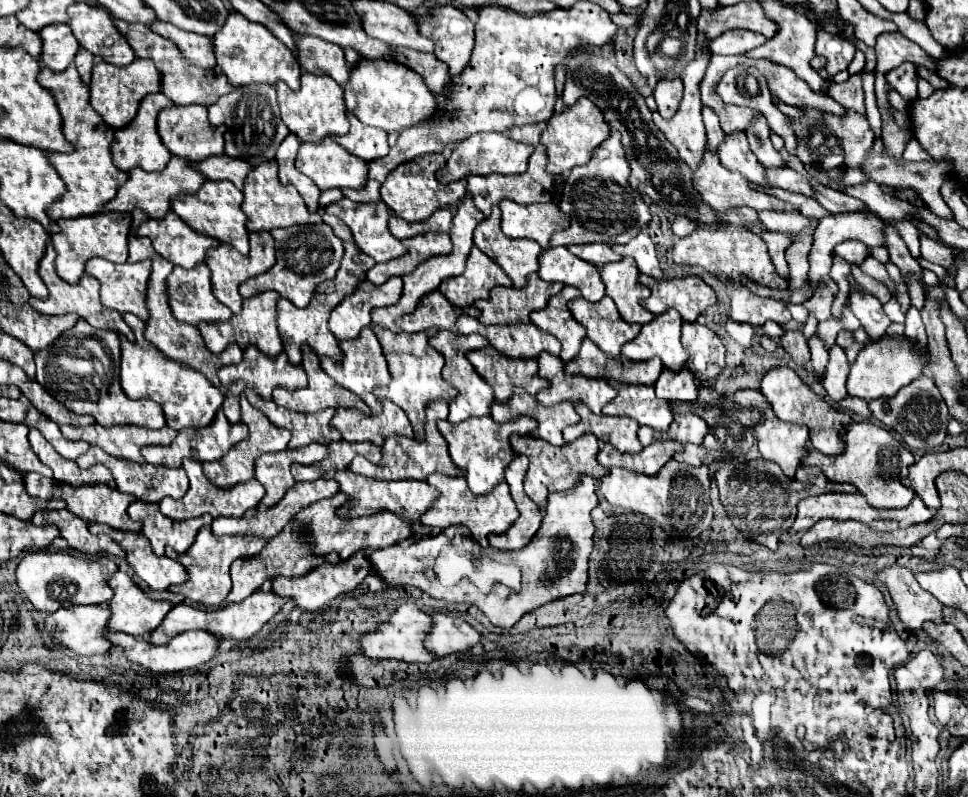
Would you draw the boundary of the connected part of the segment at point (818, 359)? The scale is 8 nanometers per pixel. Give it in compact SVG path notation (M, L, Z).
M814 336L808 340L808 344L810 344L810 352L812 352L812 370L816 372L818 378L822 378L826 364L828 364L828 348L824 344L820 344L818 338L814 338Z

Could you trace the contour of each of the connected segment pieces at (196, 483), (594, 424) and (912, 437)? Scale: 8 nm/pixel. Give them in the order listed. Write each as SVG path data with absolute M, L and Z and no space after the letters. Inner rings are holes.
M184 458L182 462L182 468L188 472L188 478L190 478L190 488L188 492L174 500L174 498L164 498L160 502L160 512L172 520L188 520L188 518L198 518L202 514L212 514L214 518L220 518L220 516L240 516L244 514L248 508L254 508L258 506L258 502L264 498L264 486L252 478L250 482L240 482L232 488L218 488L214 486L202 472L202 464L192 460L192 458Z
M576 402L576 412L580 414L580 422L576 426L564 428L564 440L572 442L580 438L586 432L592 432L598 440L612 444L620 452L640 452L642 444L636 438L638 422L628 418L628 416L604 416L604 414L594 414L584 402Z
M920 378L900 390L900 394L892 398L878 398L870 402L870 412L876 420L880 420L888 430L894 430L902 436L902 440L914 448L914 450L932 450L938 448L946 438L946 426L948 426L948 408L944 406L944 400L940 398L940 392L936 390L934 382L930 378Z

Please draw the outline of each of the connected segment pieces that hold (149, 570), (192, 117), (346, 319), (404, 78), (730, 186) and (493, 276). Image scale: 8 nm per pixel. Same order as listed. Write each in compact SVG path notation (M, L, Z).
M142 534L140 548L128 550L126 560L134 568L136 576L140 576L152 590L168 590L170 586L188 580L184 566L168 556L156 556L150 548L148 538L144 538Z
M206 106L164 108L158 114L158 134L172 156L180 156L190 162L200 162L208 156L216 156L216 154L224 152L224 138L222 138L224 134L220 128L216 128L208 122L208 108Z
M390 278L382 286L374 286L370 280L364 280L344 302L340 302L328 320L330 332L340 338L358 338L360 330L370 326L370 312L376 306L392 306L402 294L402 278Z
M360 58L350 68L350 80L344 88L346 108L364 124L382 128L386 132L416 126L432 116L436 110L436 98L424 86L424 80L408 66L392 60L368 60Z
M708 148L704 150L704 158L702 158L700 168L692 174L692 182L694 182L694 188L700 192L704 204L712 206L714 210L728 210L728 206L750 206L750 208L754 208L758 212L760 210L794 210L790 204L786 204L786 202L782 202L782 200L778 200L774 196L752 190L742 174L726 170L720 164L718 156L714 152L710 152Z
M476 246L466 260L466 270L460 276L446 278L440 284L440 292L458 308L472 306L480 298L488 298L494 286L512 286L504 270Z

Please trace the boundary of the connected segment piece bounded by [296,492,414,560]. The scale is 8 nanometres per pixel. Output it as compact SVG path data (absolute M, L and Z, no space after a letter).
M338 492L332 498L320 500L304 510L300 510L300 514L296 514L296 520L304 522L306 528L310 530L310 536L316 544L316 550L320 550L320 554L330 554L336 552L342 560L352 558L352 554L356 554L356 550L360 548L384 548L384 546L392 546L400 540L412 538L412 526L408 520L404 520L402 516L398 516L396 512L376 512L372 516L362 516L362 518L348 518L348 516L338 516L338 508L343 506L345 501L349 501L349 497L342 492Z

